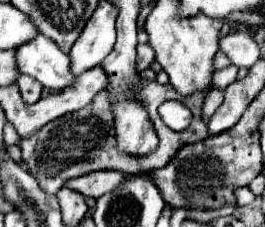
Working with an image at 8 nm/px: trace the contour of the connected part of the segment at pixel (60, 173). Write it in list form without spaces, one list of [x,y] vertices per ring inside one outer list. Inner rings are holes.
[[[138,78],[138,84],[132,88],[134,96],[138,98],[138,102],[148,110],[150,120],[156,128],[158,134],[158,148],[154,152],[150,152],[148,156],[130,156],[118,150],[116,144],[116,134],[114,134],[114,114],[112,114],[112,92],[110,90],[102,90],[100,94],[94,96],[94,100],[78,110],[78,112],[70,112],[64,114],[62,118],[56,118],[54,122],[48,122],[46,126],[42,126],[38,132],[34,132],[28,138],[20,140],[20,150],[22,150],[22,162],[26,164],[28,172],[38,180],[38,186],[44,194],[54,196],[68,180],[72,178],[80,178],[86,176],[90,172],[96,170],[124,170],[124,172],[144,172],[144,170],[152,170],[152,168],[162,168],[180,148],[180,144],[190,144],[196,140],[204,140],[208,136],[206,124],[202,120],[202,104],[204,104],[204,96],[208,90],[200,90],[194,92],[190,96],[180,96],[174,86],[168,84],[160,84],[156,80],[146,80],[146,78]],[[166,100],[180,100],[190,112],[192,112],[192,124],[182,130],[182,132],[174,132],[170,130],[160,114],[158,114],[158,106]]]

